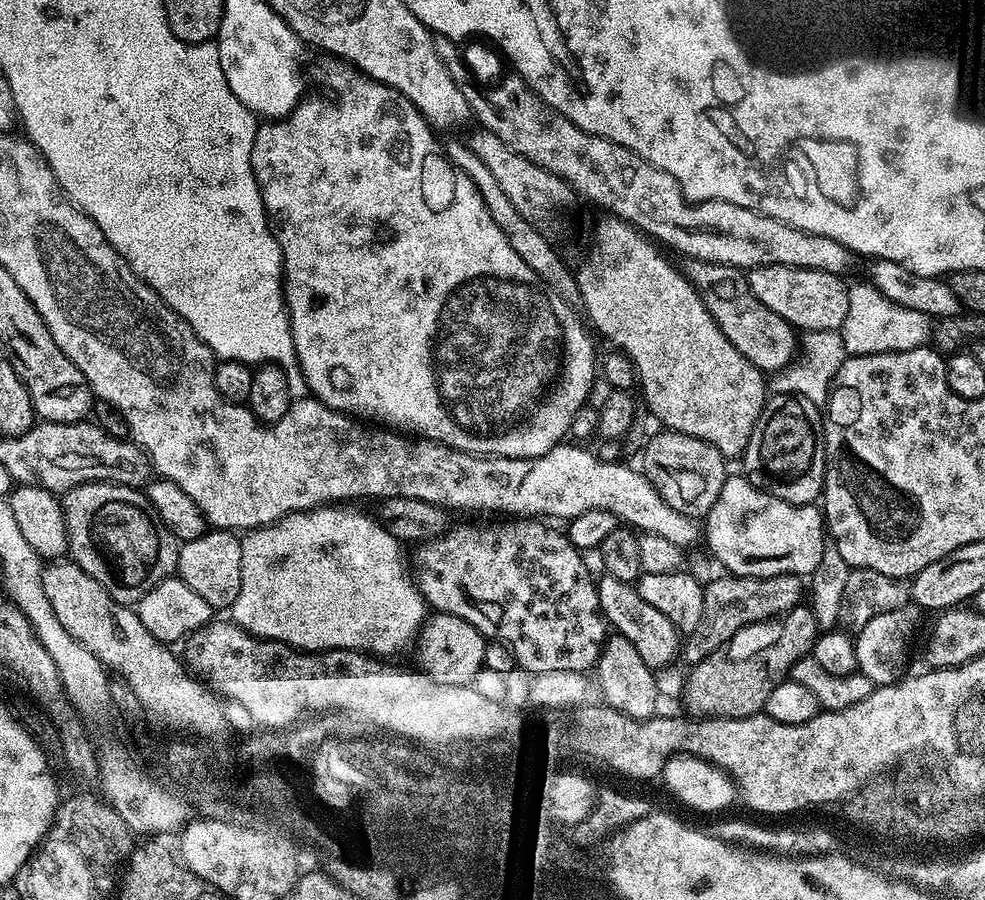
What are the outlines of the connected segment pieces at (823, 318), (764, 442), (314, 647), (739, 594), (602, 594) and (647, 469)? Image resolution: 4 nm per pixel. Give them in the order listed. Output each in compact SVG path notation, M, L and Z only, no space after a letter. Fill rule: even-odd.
M762 266L747 273L750 290L762 306L770 306L774 314L786 318L792 327L809 332L839 332L850 305L849 285L834 274L818 270L802 270L790 266Z
M797 392L769 395L742 457L747 479L756 488L779 500L785 500L786 490L800 480L810 480L810 484L816 484L816 474L812 474L812 470L818 464L825 464L825 419L821 405L810 402L810 398L800 396Z
M321 506L310 512L292 512L274 524L265 528L253 528L241 539L242 546L242 586L238 598L234 598L230 609L231 623L245 628L251 636L262 640L277 640L290 645L301 652L326 652L335 648L350 648L365 654L375 654L380 658L400 652L408 643L415 641L426 623L426 601L420 594L417 581L408 573L408 560L404 557L405 549L394 534L388 532L375 515L367 516L364 512L355 512L352 506Z
M725 574L722 579L710 583L704 587L702 622L697 631L687 635L684 644L687 665L696 665L731 643L742 628L791 612L801 603L801 596L804 596L804 586L801 579L794 575L736 577Z
M607 574L601 577L596 580L596 593L600 599L600 611L604 613L607 623L634 644L634 649L638 650L646 666L657 670L671 665L676 660L676 651L681 651L682 636L670 622L670 618L666 618L666 614L661 614L659 610L654 610L654 606L650 606L650 602L642 598L635 583L619 581Z
M660 431L646 446L641 471L658 489L668 506L692 519L705 517L721 494L728 477L727 459L707 440L696 439L681 432Z

